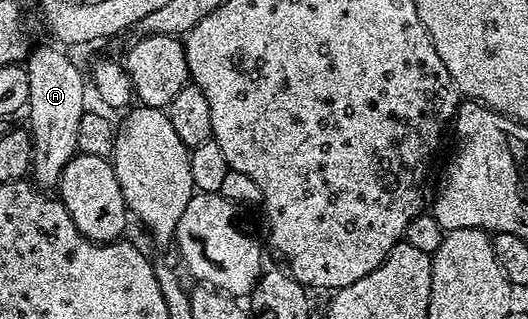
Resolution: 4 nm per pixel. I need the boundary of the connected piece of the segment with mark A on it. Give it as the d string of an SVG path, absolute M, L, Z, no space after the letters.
M58 45L39 46L30 51L25 59L25 69L29 80L29 96L25 107L25 115L31 121L29 133L31 135L31 169L29 178L36 187L58 187L59 177L69 159L74 158L79 145L77 144L77 127L81 124L81 116L85 112L83 106L83 82L85 86L85 74L75 67L75 62L70 58L66 49Z

